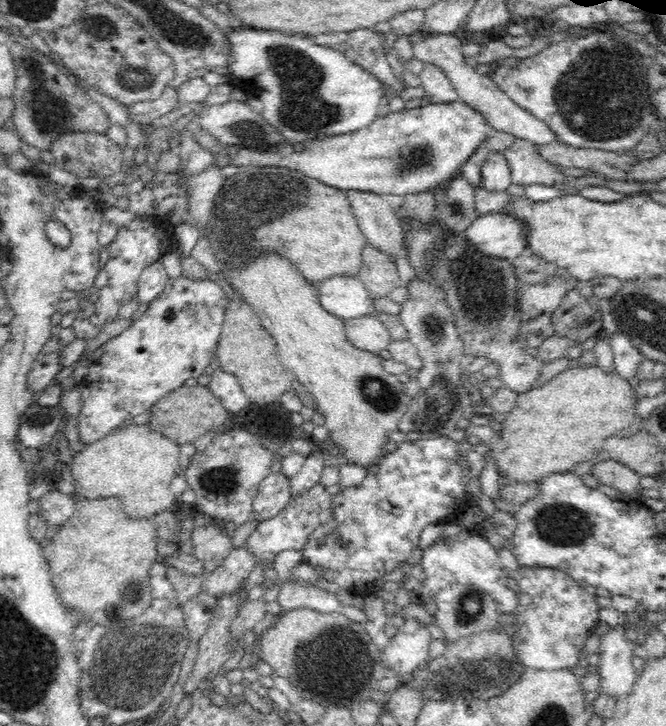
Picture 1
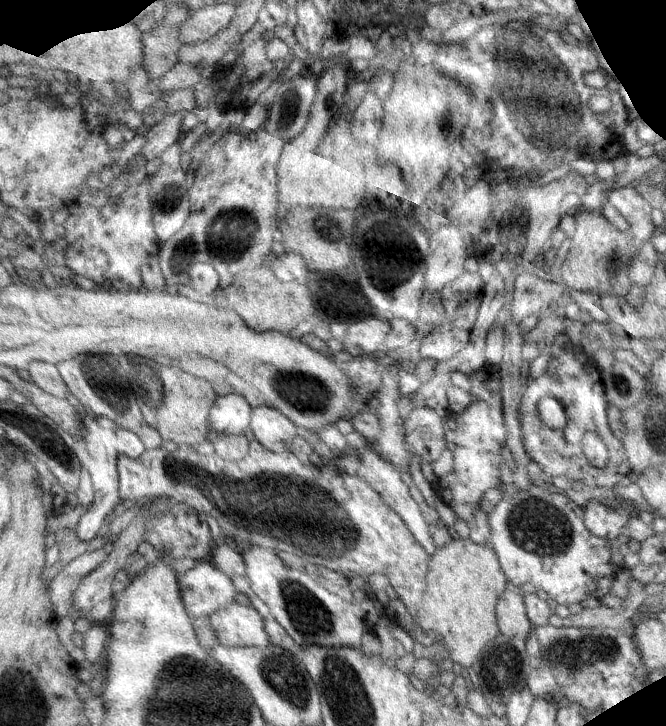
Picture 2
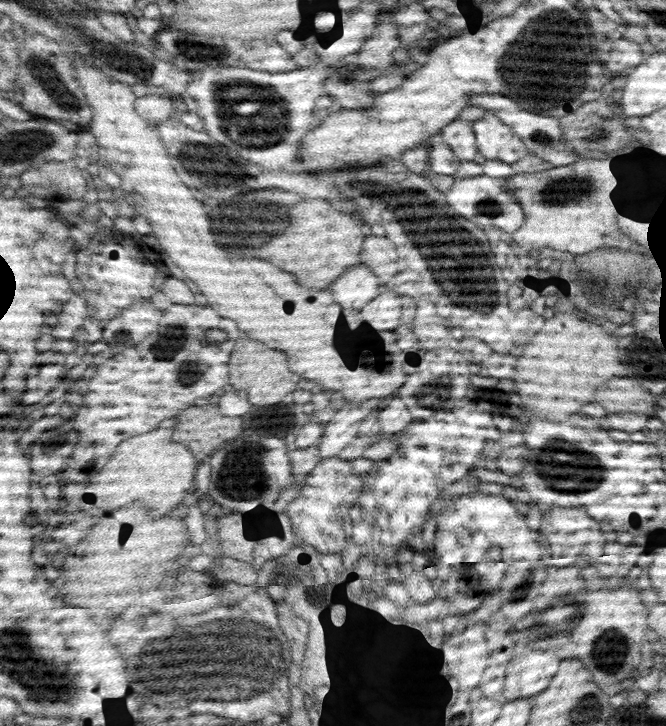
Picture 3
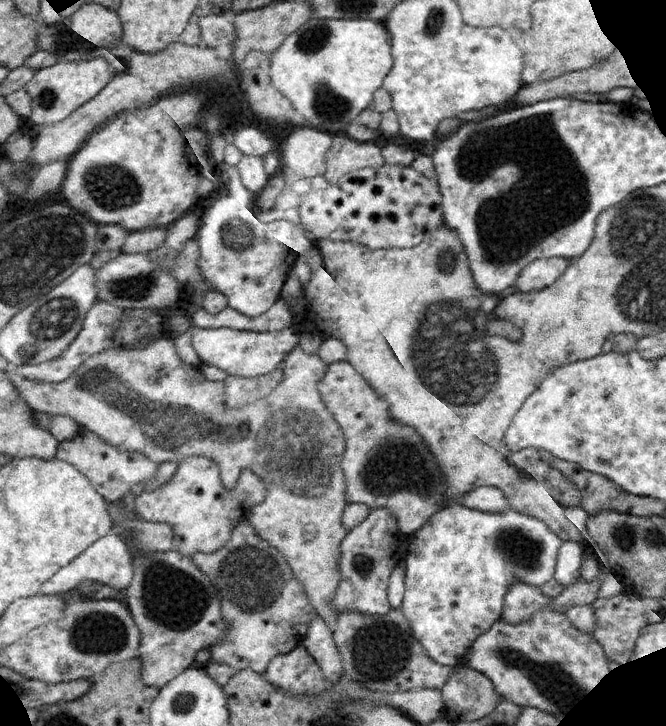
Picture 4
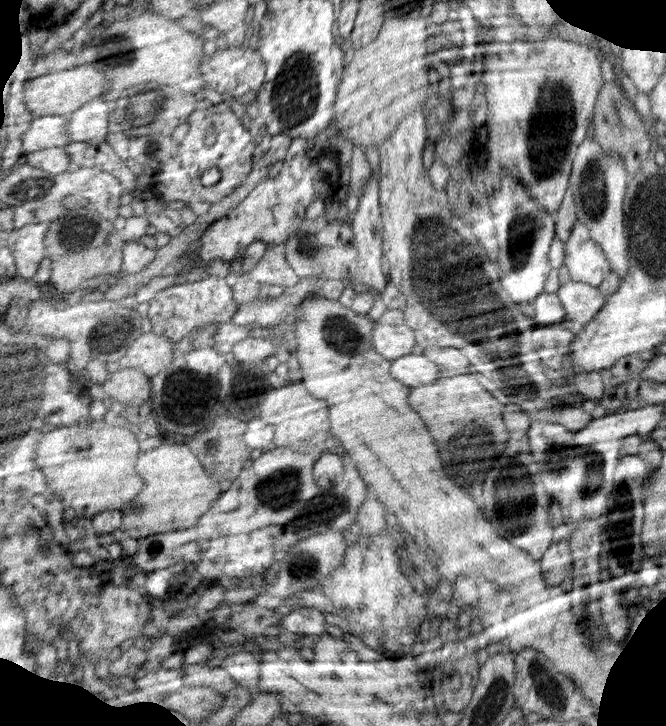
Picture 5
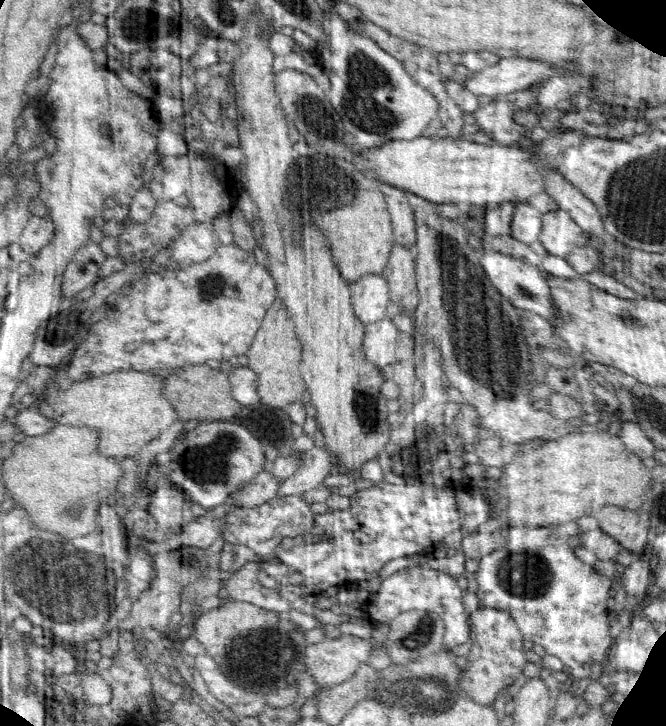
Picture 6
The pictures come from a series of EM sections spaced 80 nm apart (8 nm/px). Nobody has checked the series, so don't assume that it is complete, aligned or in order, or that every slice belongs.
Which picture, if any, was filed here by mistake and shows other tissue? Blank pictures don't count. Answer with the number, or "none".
4

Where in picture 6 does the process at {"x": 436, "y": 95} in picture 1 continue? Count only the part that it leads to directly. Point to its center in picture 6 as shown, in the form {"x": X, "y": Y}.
{"x": 494, "y": 118}

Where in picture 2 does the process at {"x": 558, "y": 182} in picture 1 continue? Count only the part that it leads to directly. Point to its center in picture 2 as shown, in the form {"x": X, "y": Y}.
{"x": 238, "y": 626}

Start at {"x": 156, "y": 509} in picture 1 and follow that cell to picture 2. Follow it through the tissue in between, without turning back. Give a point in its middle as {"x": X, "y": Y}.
{"x": 316, "y": 166}

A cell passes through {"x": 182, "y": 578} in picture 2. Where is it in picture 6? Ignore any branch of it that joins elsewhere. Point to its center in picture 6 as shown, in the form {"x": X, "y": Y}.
{"x": 527, "y": 221}

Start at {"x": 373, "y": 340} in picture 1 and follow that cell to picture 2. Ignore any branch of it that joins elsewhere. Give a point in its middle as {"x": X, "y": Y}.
{"x": 271, "y": 431}

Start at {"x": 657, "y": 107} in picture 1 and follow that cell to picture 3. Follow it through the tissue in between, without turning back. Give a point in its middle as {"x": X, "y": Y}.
{"x": 625, "y": 56}

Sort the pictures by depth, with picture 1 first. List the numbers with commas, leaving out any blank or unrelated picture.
1, 6, 3, 5, 2

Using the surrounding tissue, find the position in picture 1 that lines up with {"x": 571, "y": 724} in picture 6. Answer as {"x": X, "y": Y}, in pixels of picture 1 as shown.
{"x": 664, "y": 653}

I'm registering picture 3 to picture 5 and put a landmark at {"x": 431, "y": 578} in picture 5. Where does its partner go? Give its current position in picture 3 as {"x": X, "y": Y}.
{"x": 142, "y": 231}

